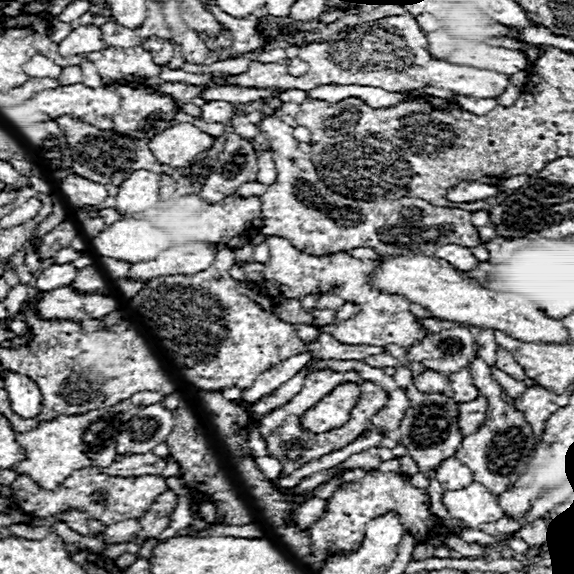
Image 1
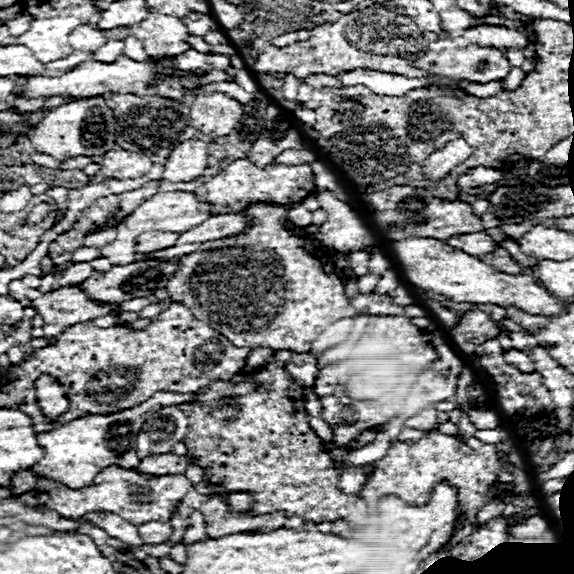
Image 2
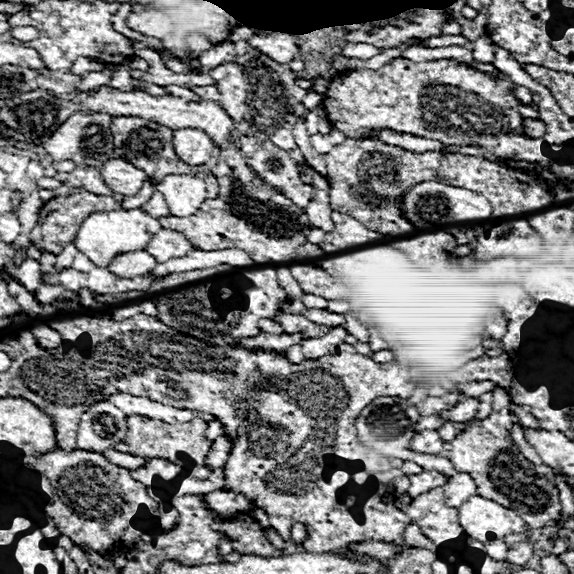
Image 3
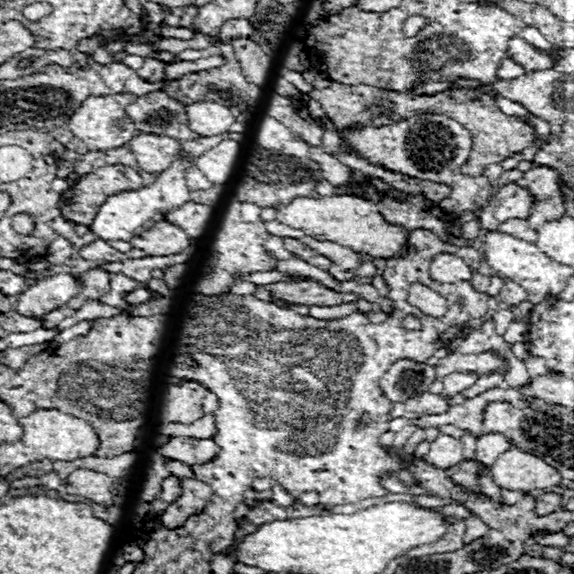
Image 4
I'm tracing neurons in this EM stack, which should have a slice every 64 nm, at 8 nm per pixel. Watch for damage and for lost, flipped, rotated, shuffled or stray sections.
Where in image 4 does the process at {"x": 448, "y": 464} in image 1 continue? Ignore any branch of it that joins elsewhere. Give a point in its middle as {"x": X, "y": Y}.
{"x": 491, "y": 446}

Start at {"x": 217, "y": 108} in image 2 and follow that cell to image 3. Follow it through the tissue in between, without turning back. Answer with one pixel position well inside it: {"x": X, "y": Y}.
{"x": 193, "y": 147}

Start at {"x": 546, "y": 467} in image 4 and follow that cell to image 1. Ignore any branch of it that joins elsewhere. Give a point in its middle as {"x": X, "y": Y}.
{"x": 477, "y": 506}

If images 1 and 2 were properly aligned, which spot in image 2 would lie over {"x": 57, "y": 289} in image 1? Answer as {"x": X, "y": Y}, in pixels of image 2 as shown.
{"x": 77, "y": 288}

